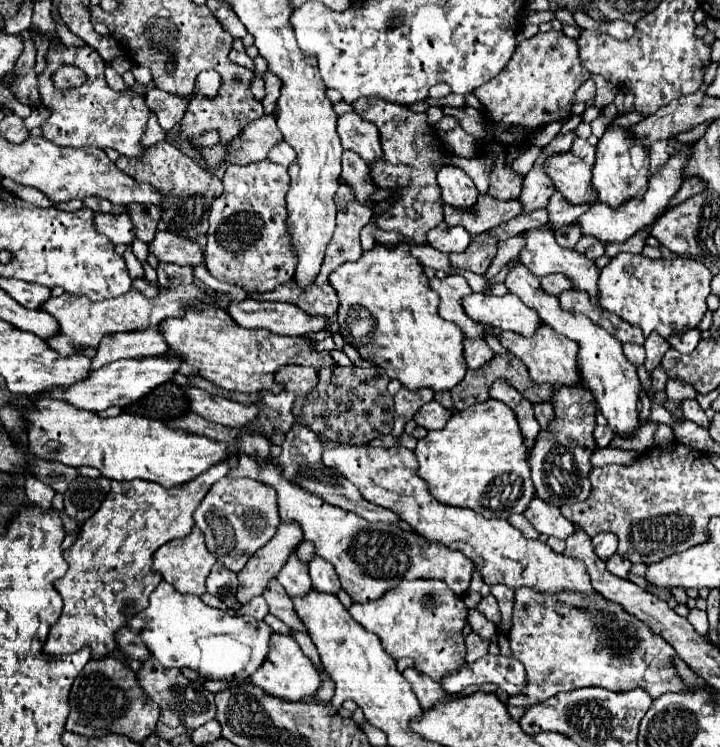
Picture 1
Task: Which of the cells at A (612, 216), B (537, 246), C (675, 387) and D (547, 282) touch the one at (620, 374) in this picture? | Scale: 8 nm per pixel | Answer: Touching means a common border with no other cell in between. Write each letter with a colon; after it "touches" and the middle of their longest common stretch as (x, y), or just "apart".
A: apart
B: touches (529, 269)
C: apart
D: touches (544, 290)

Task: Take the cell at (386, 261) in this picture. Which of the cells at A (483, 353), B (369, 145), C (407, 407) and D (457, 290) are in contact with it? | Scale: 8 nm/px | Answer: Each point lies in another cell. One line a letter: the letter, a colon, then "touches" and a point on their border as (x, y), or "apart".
A: touches (463, 354)
B: apart
C: touches (419, 388)
D: touches (439, 313)

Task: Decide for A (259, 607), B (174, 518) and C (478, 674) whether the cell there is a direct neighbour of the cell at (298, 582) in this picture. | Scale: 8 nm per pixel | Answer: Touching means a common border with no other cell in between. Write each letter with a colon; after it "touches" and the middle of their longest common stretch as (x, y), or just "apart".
A: apart
B: apart
C: apart

